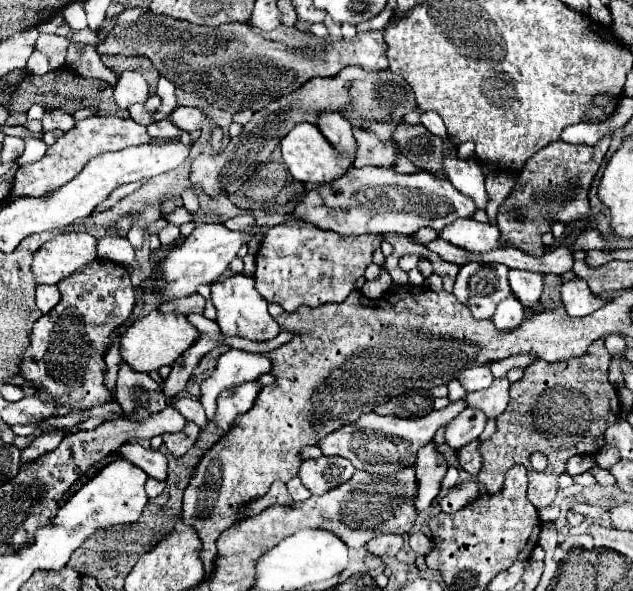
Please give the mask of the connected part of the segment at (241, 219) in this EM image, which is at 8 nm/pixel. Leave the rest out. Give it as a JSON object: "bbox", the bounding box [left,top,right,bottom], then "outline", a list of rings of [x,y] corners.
{"bbox":[224,214,254,230],"outline":[[[244,214],[244,216],[234,216],[234,218],[226,220],[226,222],[224,222],[224,226],[226,226],[226,228],[230,228],[230,230],[236,230],[236,228],[246,228],[246,226],[252,226],[252,222],[254,222],[254,216]]]}

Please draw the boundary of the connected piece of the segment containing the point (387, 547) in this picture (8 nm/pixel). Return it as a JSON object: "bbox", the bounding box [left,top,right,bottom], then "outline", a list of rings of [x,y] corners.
{"bbox":[366,536,404,556],"outline":[[[376,536],[366,544],[366,550],[372,556],[396,556],[404,540],[400,536]]]}

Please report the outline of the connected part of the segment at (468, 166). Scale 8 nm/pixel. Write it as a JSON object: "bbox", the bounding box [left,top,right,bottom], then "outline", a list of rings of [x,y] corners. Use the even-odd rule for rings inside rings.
{"bbox":[442,140,488,206],"outline":[[[444,140],[444,148],[442,148],[444,172],[448,174],[450,182],[460,192],[464,192],[466,196],[474,196],[476,204],[484,206],[484,200],[488,200],[488,194],[486,194],[486,188],[484,188],[482,168],[474,160],[462,162],[458,158],[450,158],[450,152],[452,152],[452,146],[450,146],[448,140]]]}

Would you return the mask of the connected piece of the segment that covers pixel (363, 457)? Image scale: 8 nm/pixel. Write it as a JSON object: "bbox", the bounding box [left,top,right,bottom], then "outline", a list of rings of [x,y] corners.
{"bbox":[320,398,468,474],"outline":[[[460,398],[456,402],[450,402],[444,410],[434,410],[422,418],[396,418],[396,416],[380,416],[374,412],[364,414],[354,424],[336,430],[332,436],[326,436],[320,448],[328,456],[348,458],[354,468],[376,474],[392,474],[398,472],[400,468],[414,466],[418,448],[428,444],[434,438],[436,430],[454,420],[466,406],[468,406],[466,398]]]}

